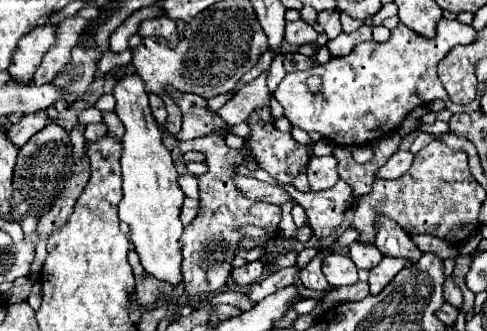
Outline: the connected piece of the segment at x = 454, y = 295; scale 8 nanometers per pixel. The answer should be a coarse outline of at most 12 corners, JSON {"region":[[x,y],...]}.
{"region":[[453,275],[445,279],[445,301],[461,307],[461,289]]}

